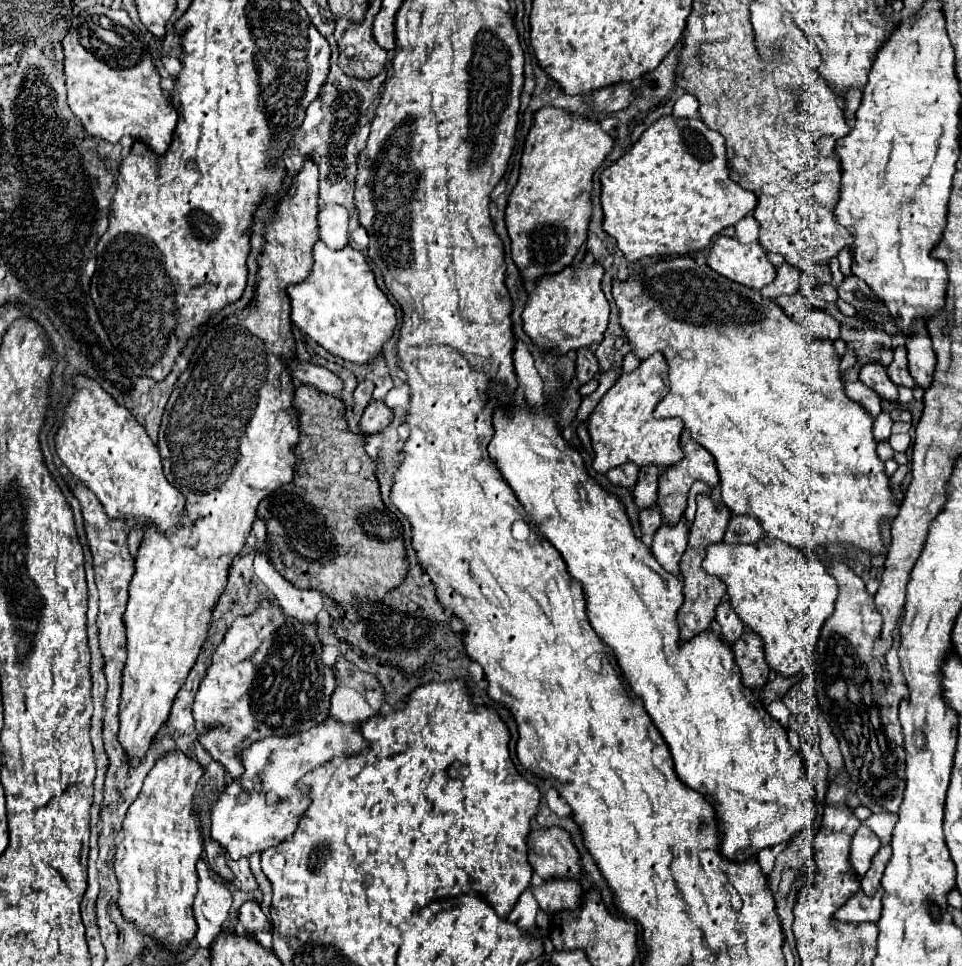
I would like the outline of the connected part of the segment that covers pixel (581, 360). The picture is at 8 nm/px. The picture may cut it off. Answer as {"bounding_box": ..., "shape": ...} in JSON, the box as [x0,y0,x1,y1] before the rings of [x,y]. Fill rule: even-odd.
{"bounding_box":[576,347,600,383],"shape":[[[582,347],[578,349],[578,359],[576,359],[576,377],[580,383],[586,383],[590,379],[594,379],[598,375],[600,363],[598,357],[594,355],[594,351],[590,347]]]}

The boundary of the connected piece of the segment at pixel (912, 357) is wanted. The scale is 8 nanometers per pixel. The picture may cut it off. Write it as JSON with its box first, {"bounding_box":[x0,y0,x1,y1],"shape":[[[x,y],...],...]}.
{"bounding_box":[906,329,936,389],"shape":[[[922,329],[918,337],[910,337],[906,343],[906,349],[908,349],[908,367],[916,385],[922,389],[928,389],[936,367],[936,355],[932,351],[932,341],[928,331]]]}

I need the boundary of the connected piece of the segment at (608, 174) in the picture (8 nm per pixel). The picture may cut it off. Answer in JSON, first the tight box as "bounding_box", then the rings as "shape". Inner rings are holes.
{"bounding_box":[600,115,758,263],"shape":[[[664,115],[642,133],[642,137],[624,157],[602,171],[600,181],[604,231],[616,239],[618,249],[632,263],[652,255],[680,255],[700,251],[712,241],[716,233],[736,225],[758,205],[754,191],[748,191],[730,179],[726,143],[720,133],[708,129],[700,117],[678,119],[674,115]]]}

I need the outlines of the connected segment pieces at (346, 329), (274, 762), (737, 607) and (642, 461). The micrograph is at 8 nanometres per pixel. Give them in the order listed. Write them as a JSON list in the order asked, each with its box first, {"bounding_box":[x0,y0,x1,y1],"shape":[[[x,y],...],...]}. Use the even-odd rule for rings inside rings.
[{"bounding_box":[286,241,398,363],"shape":[[[318,241],[314,245],[314,269],[310,277],[298,285],[290,285],[286,291],[292,301],[292,323],[344,361],[368,363],[380,357],[398,325],[396,309],[376,285],[366,257],[352,247],[334,251]]]},{"bounding_box":[210,717,368,859],"shape":[[[330,717],[322,725],[294,733],[292,737],[268,737],[256,741],[242,753],[246,773],[240,779],[232,779],[218,803],[210,809],[212,839],[218,841],[232,859],[250,857],[256,851],[278,845],[282,839],[294,833],[298,815],[310,803],[308,793],[300,791],[296,781],[334,757],[348,757],[366,747],[368,743],[362,733],[358,733],[358,725],[336,723]],[[242,793],[248,793],[246,801],[240,801]]]},{"bounding_box":[702,537,838,675],"shape":[[[762,537],[758,543],[750,545],[732,545],[724,541],[712,543],[710,549],[706,549],[706,559],[702,561],[702,565],[710,575],[718,575],[726,583],[726,593],[730,603],[734,605],[734,611],[754,633],[762,637],[766,661],[774,671],[782,675],[796,675],[812,667],[820,629],[824,621],[834,613],[834,601],[838,595],[836,581],[820,559],[806,555],[804,551],[794,551],[794,547],[782,541]]]},{"bounding_box":[588,353,682,473],"shape":[[[654,353],[644,359],[634,371],[624,373],[616,385],[600,399],[596,409],[588,419],[588,433],[594,449],[594,469],[598,473],[608,473],[612,467],[618,467],[626,461],[634,461],[636,465],[658,465],[670,467],[682,459],[680,449],[680,433],[682,419],[656,419],[654,409],[660,399],[670,391],[668,381],[668,365],[662,353]]]}]

